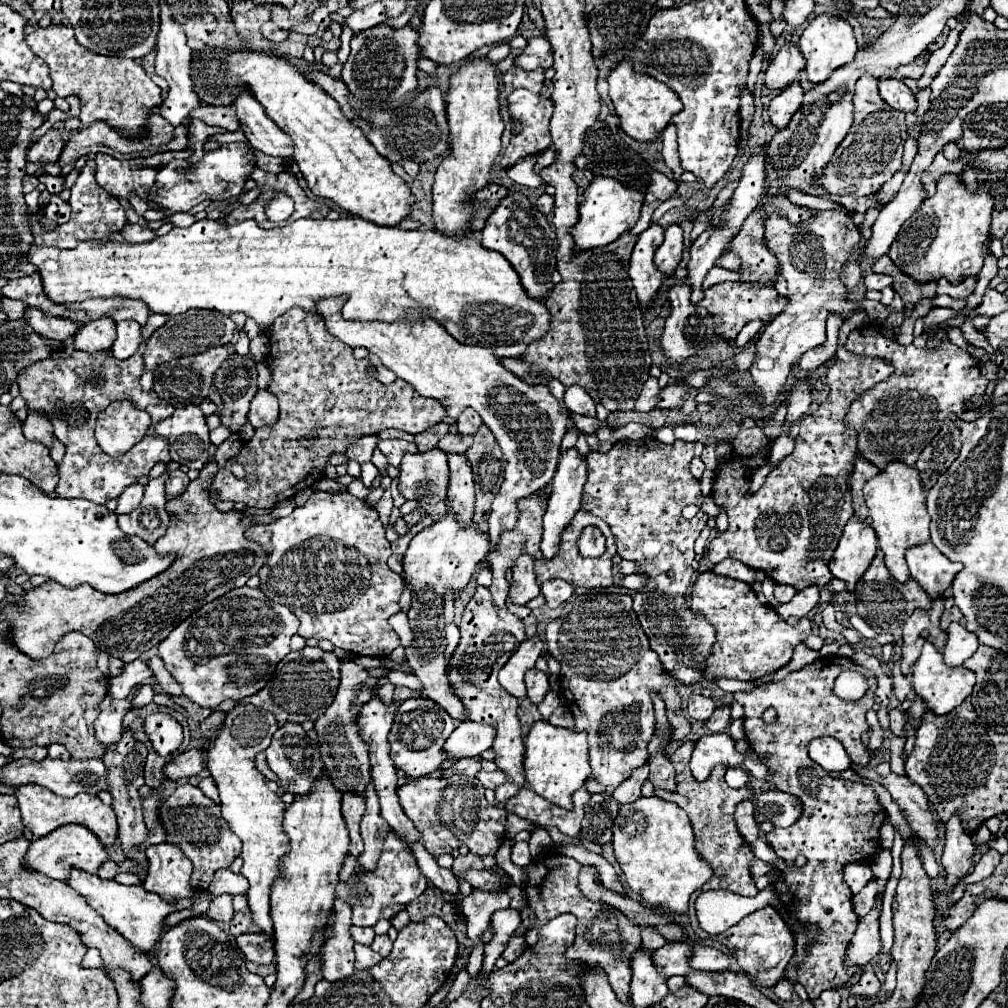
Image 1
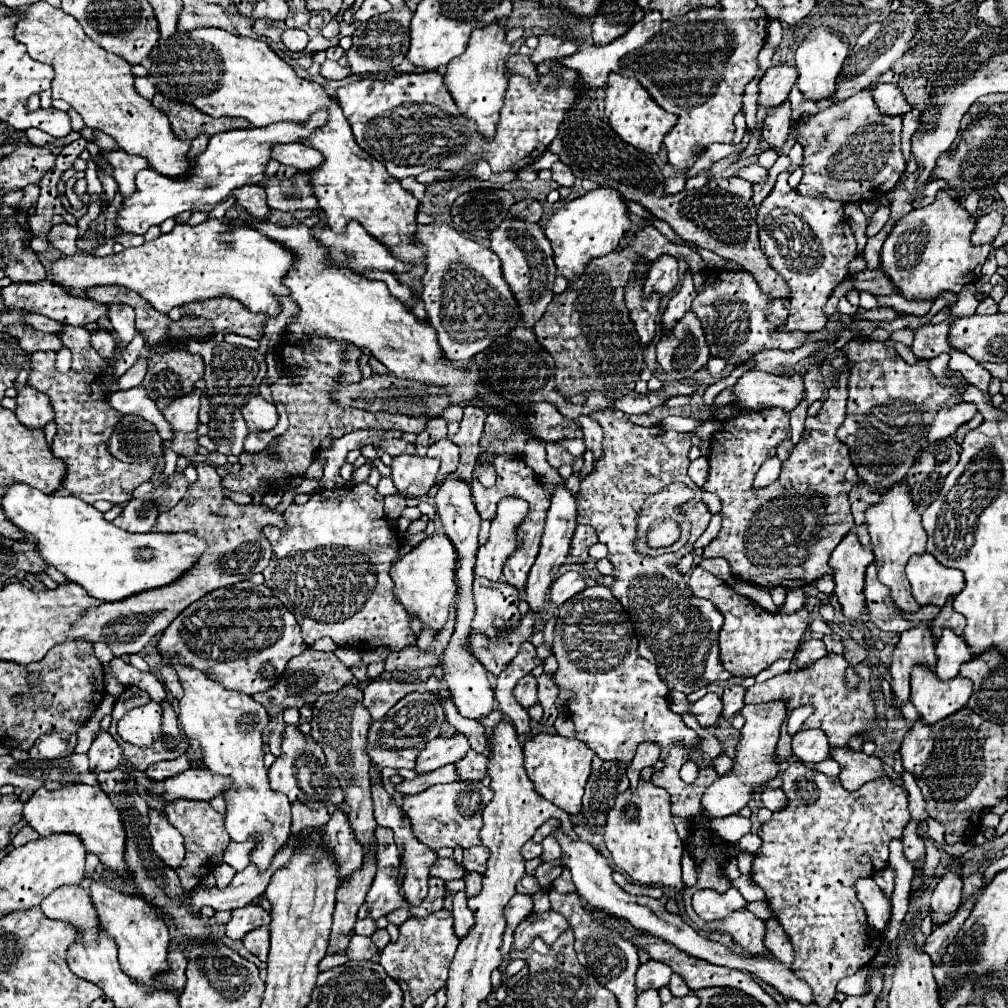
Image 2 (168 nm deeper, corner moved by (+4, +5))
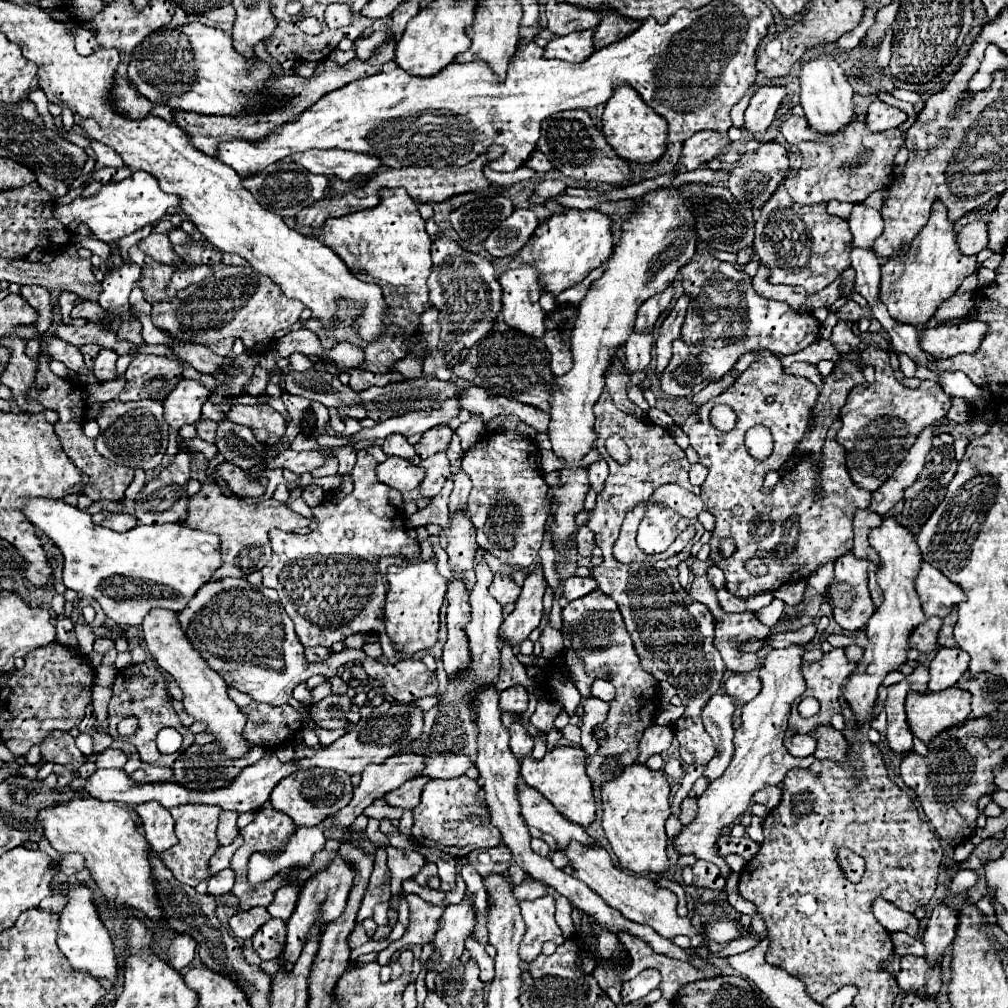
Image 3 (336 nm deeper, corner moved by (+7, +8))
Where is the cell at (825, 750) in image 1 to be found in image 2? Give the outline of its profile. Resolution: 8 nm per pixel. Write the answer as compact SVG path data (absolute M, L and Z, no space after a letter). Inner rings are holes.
M799 730L793 736L793 754L805 764L819 764L827 760L831 746L823 730Z

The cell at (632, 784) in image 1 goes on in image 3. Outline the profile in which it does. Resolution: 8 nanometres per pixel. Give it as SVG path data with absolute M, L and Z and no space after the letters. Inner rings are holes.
M650 725L650 729L644 731L640 739L640 757L638 763L646 763L646 759L654 753L662 753L664 749L670 747L674 737L672 727L662 727L662 725Z

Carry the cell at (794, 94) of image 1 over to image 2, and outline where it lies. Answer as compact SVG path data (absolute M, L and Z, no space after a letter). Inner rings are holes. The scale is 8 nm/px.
M785 100L785 102L779 104L779 106L775 106L775 108L765 116L761 136L763 136L763 140L769 144L769 148L779 150L779 148L787 142L789 128L791 128L791 116L793 116L793 110L791 110L791 102L789 102L789 100Z

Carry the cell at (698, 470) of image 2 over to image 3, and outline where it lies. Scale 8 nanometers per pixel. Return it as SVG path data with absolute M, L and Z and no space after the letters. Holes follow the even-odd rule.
M696 463L696 465L690 467L690 483L692 485L702 485L704 479L706 479L706 475L708 475L708 469L704 465Z

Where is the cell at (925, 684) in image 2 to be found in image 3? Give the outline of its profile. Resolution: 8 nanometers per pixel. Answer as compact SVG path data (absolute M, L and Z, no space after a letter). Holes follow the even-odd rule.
M958 687L942 693L910 693L906 699L908 727L924 743L930 743L950 727L964 725L970 713L970 693Z

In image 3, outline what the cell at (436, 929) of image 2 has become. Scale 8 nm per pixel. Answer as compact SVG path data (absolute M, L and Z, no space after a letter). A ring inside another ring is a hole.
M468 897L468 899L462 899L458 905L448 905L438 923L434 947L436 947L436 951L442 953L442 959L438 963L440 971L448 969L448 965L452 961L460 959L466 937L474 931L476 913L474 913L472 903L474 903L474 899Z

